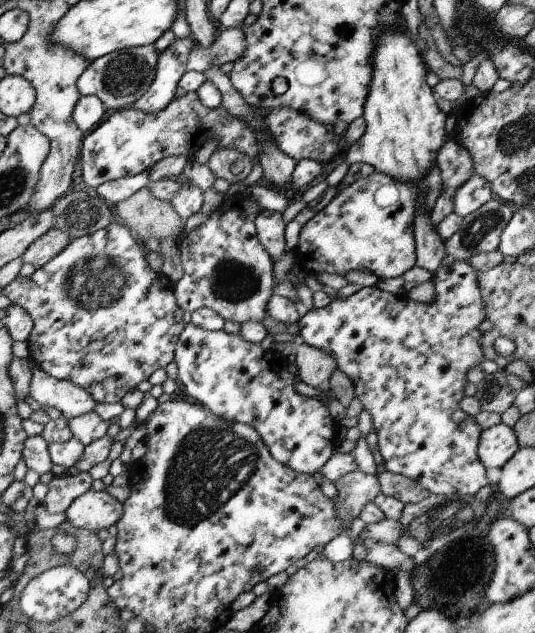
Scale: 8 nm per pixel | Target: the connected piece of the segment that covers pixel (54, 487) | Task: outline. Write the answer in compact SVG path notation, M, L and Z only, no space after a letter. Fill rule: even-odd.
M87 472L68 477L53 476L47 484L47 493L42 505L48 514L64 512L66 507L86 491L91 490L91 478Z

